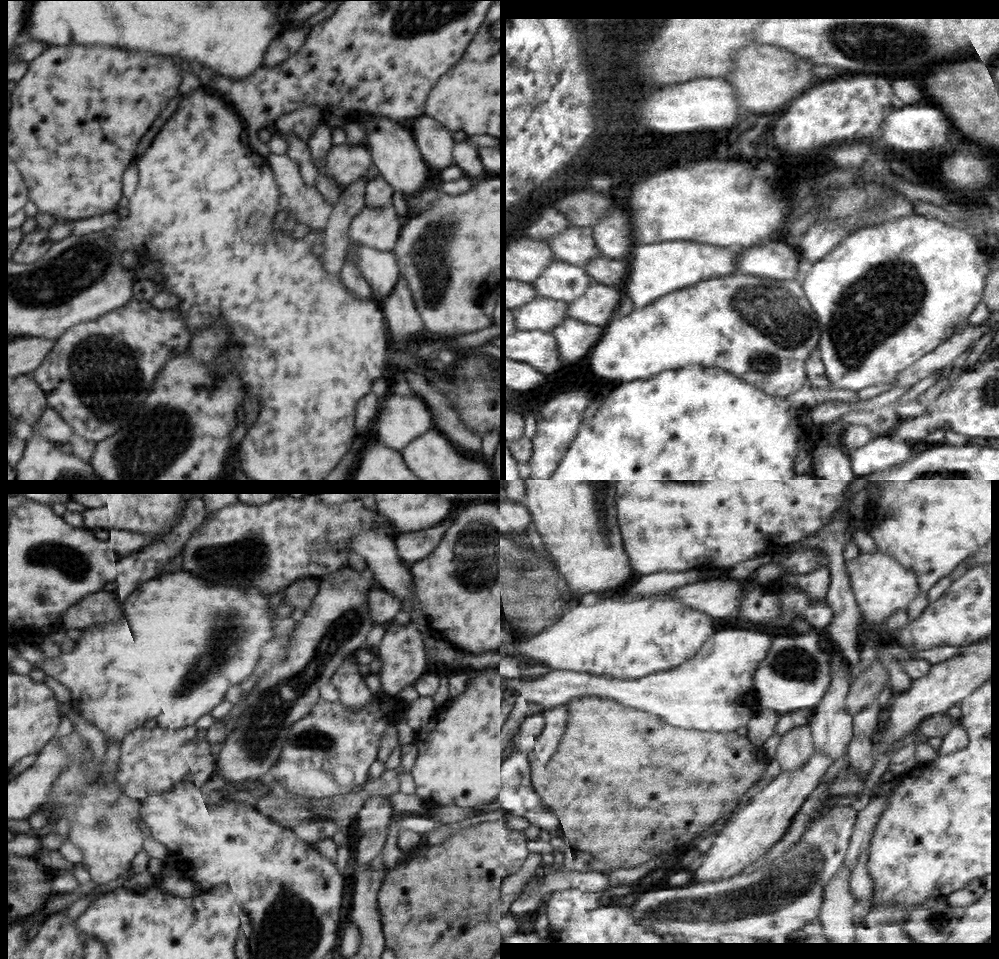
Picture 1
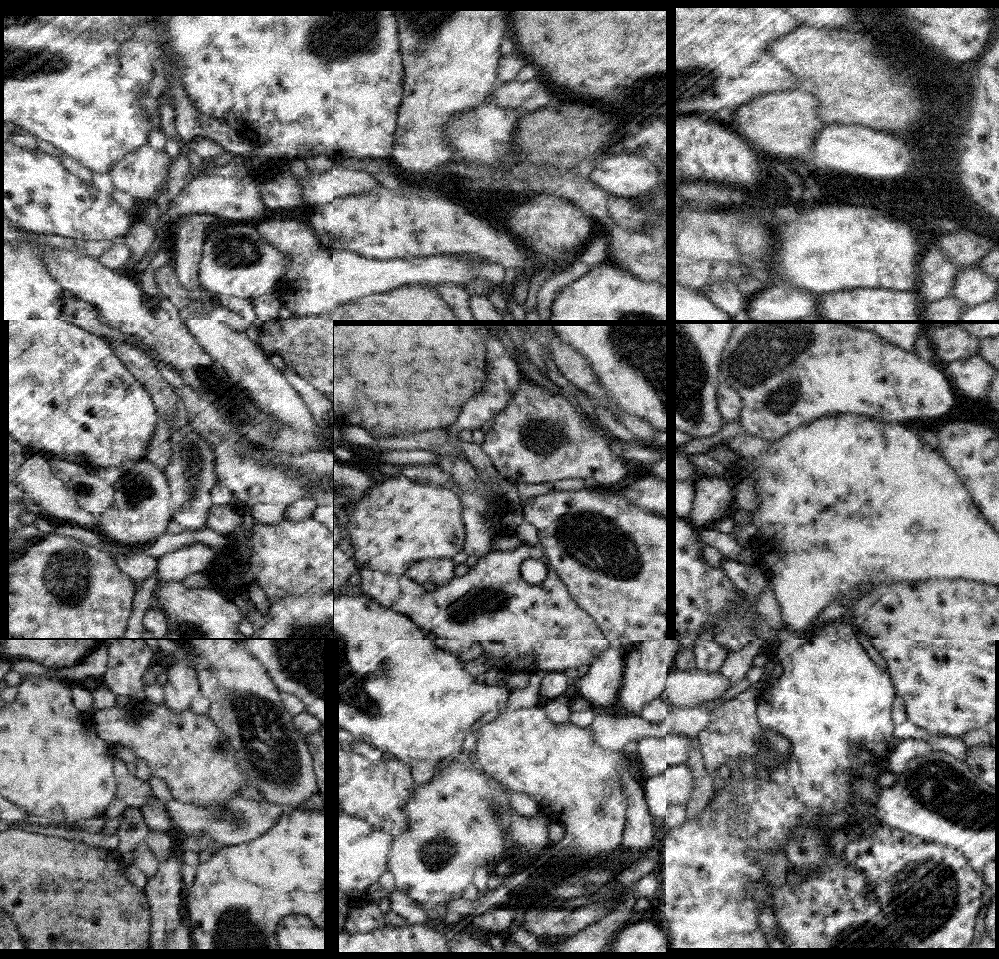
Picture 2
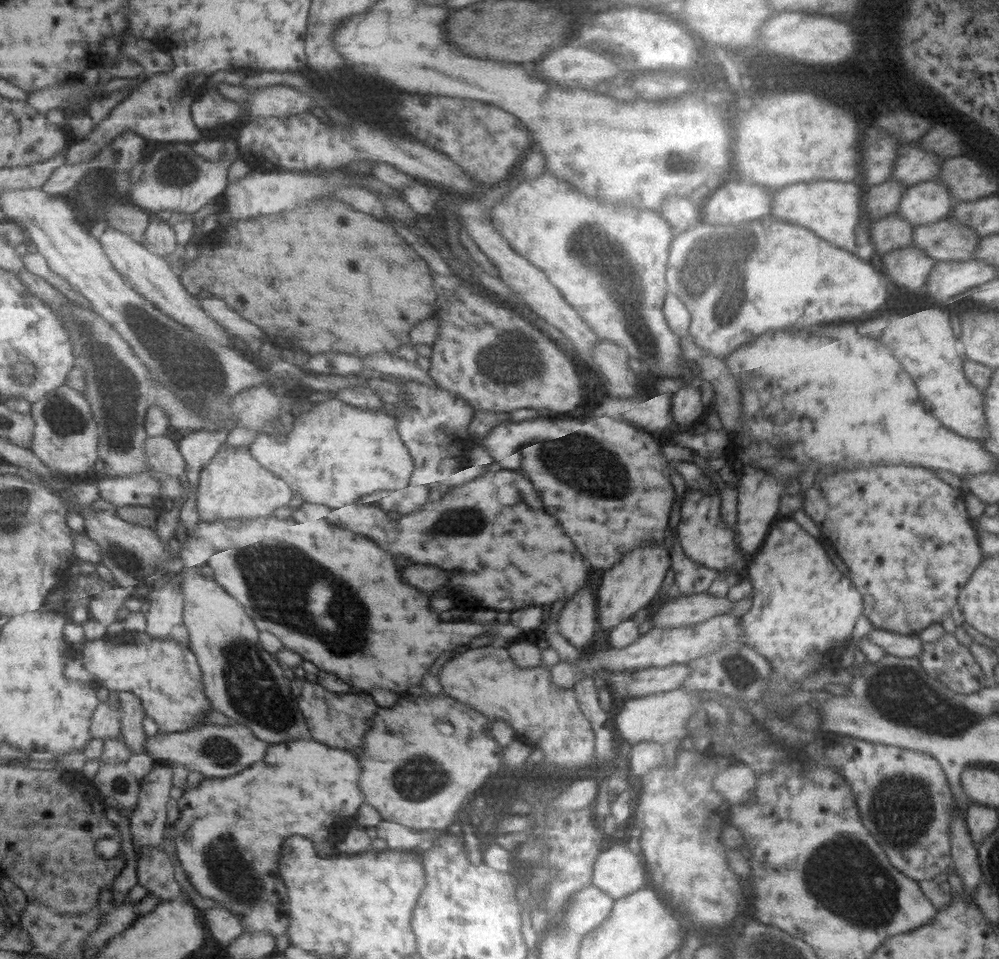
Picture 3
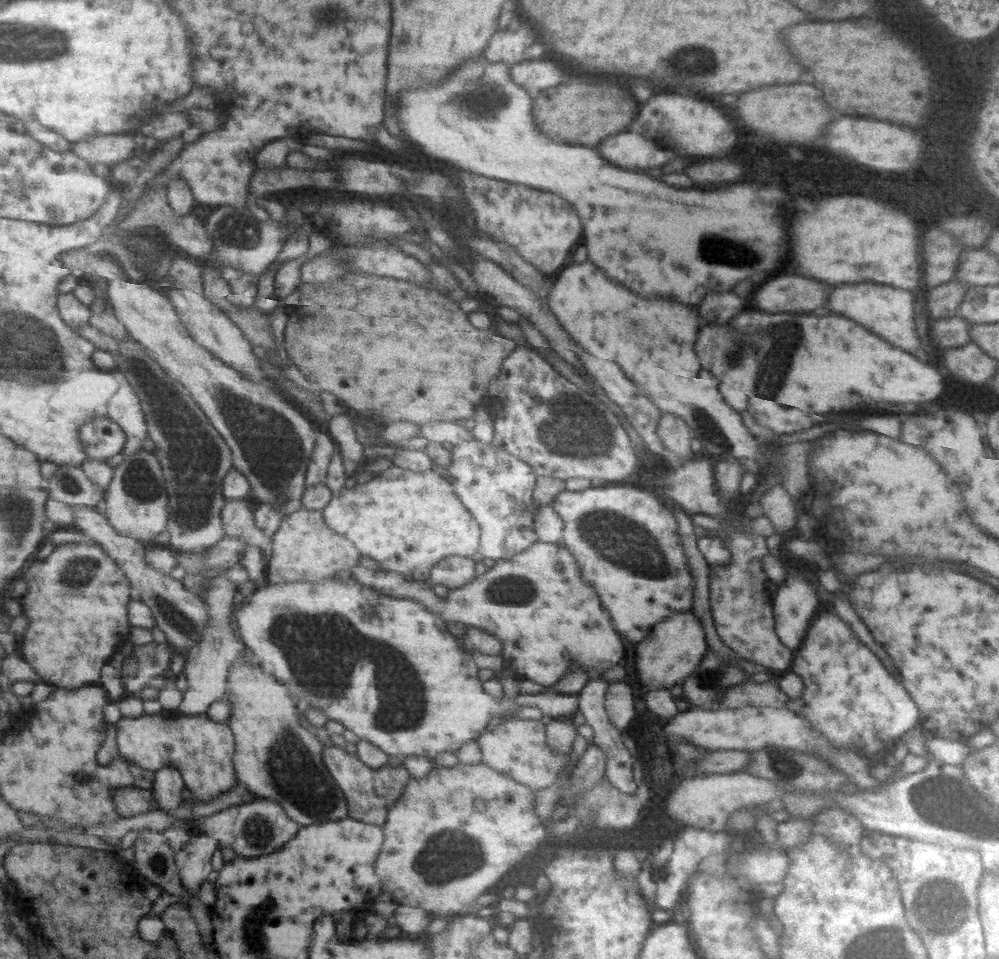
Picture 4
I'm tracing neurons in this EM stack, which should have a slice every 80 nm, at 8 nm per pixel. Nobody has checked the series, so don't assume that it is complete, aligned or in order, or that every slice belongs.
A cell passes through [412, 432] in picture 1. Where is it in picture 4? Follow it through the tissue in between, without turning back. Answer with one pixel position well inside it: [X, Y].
[669, 950]

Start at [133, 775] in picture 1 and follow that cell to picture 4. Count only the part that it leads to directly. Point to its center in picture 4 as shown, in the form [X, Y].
[372, 792]

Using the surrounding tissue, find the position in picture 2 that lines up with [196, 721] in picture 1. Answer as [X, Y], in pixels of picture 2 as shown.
[348, 736]

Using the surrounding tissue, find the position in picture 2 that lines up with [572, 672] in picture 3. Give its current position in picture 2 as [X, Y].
[603, 739]

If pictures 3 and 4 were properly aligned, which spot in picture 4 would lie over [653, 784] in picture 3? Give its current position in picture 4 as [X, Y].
[695, 867]

